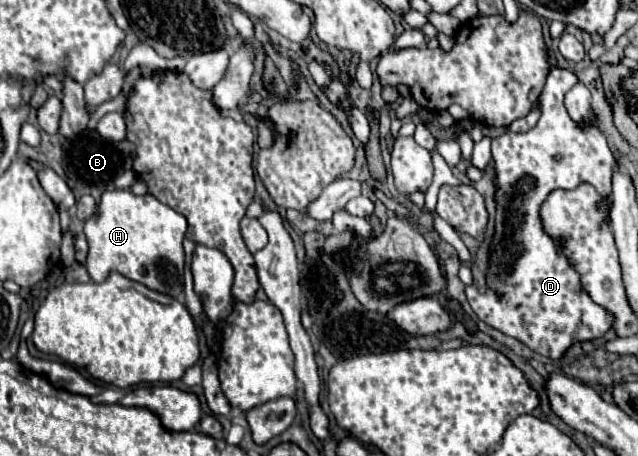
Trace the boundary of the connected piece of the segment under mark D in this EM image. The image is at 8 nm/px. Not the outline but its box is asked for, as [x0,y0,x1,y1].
[466,68,618,360]

